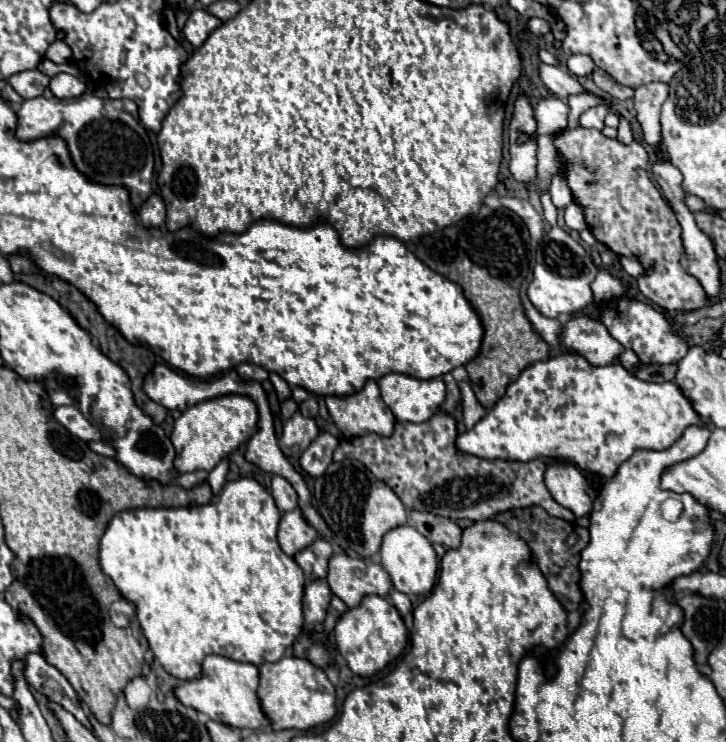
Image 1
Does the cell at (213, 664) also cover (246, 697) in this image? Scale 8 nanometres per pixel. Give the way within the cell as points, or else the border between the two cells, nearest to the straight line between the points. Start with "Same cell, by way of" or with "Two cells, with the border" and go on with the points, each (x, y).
Same cell, by way of (229, 677)

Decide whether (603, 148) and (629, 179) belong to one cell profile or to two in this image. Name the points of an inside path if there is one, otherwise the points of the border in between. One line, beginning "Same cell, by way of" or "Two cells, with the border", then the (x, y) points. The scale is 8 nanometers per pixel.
Same cell, by way of (615, 174)

